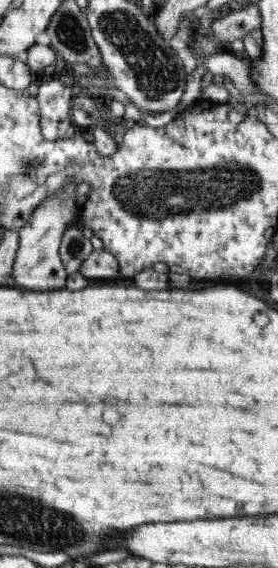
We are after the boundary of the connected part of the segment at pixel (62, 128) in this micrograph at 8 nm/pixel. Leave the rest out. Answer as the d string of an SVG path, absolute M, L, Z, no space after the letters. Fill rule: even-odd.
M45 78L39 81L36 98L40 102L41 129L48 141L67 139L78 130L71 119L76 94L76 89L63 85L60 80Z

